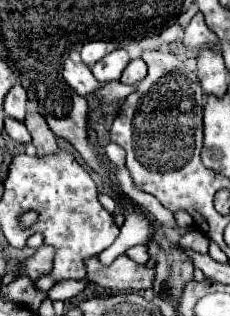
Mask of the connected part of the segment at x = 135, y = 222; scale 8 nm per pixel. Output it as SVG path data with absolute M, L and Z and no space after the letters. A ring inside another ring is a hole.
M129 207L129 215L125 217L119 239L99 255L99 263L103 267L111 265L129 247L139 245L139 243L145 245L145 239L149 239L149 219L145 219L145 215L137 215L137 211L133 211L133 207Z

